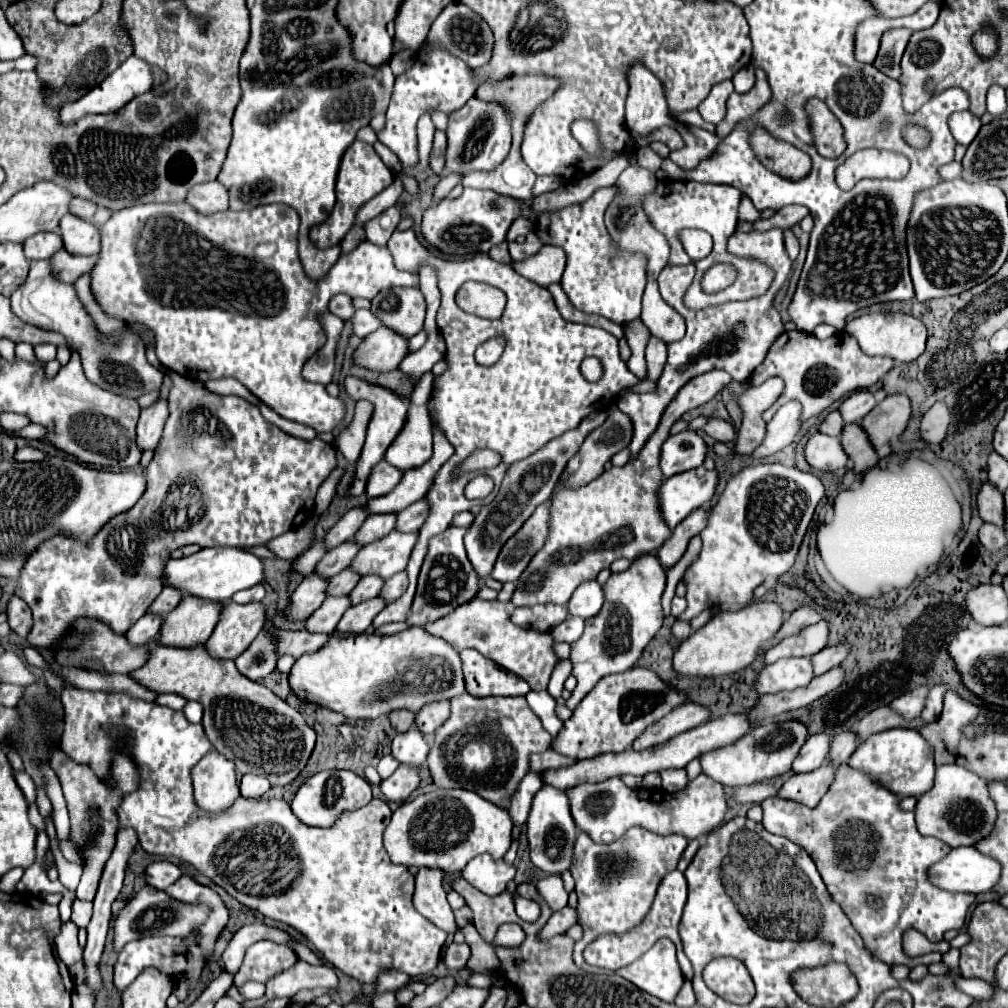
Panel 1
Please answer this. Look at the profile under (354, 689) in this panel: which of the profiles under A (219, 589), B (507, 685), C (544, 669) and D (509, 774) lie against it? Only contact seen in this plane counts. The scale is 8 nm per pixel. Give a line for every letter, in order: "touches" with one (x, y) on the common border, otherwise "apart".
A: apart
B: touches (462, 670)
C: touches (441, 637)
D: touches (457, 695)

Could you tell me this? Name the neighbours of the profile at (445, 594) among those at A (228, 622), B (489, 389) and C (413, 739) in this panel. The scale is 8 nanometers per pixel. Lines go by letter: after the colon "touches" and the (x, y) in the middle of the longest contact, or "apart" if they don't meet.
A: apart
B: touches (420, 569)
C: apart

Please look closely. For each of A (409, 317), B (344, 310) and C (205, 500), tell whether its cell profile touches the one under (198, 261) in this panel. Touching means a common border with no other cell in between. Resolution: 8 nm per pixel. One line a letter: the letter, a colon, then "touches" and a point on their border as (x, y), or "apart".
A: touches (394, 287)
B: touches (336, 295)
C: touches (182, 375)

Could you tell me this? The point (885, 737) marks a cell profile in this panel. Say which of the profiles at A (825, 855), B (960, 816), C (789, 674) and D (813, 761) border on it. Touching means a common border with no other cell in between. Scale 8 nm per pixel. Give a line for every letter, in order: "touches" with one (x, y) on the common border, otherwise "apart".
A: touches (875, 780)
B: touches (931, 786)
C: apart
D: apart

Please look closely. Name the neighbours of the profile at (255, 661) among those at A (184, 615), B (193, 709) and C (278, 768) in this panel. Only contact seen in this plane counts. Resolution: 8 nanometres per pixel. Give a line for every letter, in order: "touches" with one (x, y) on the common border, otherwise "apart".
A: apart
B: apart
C: touches (243, 674)

